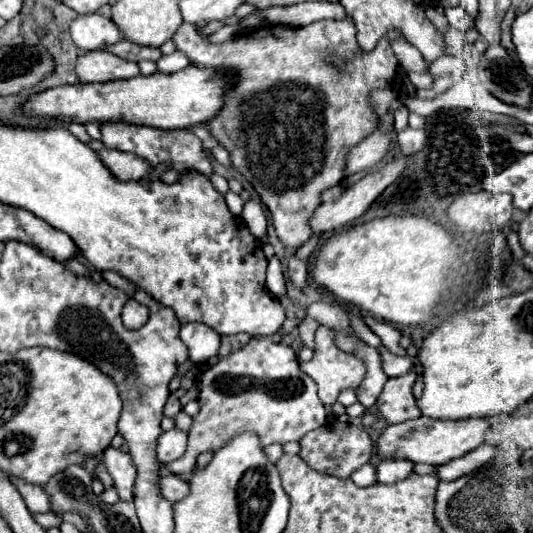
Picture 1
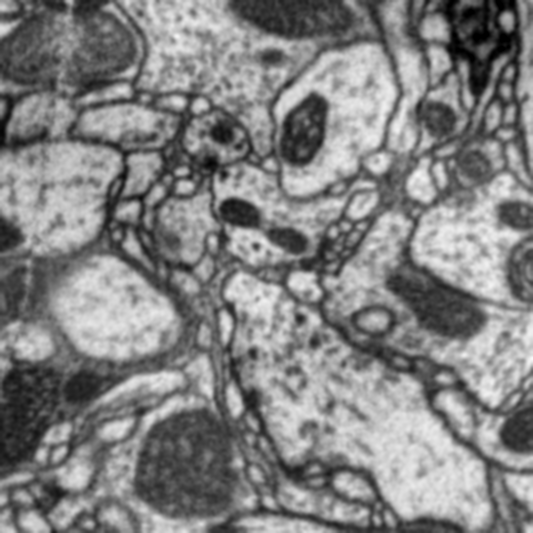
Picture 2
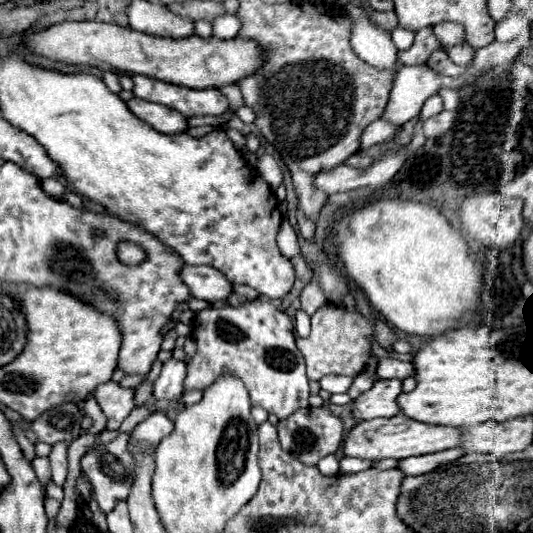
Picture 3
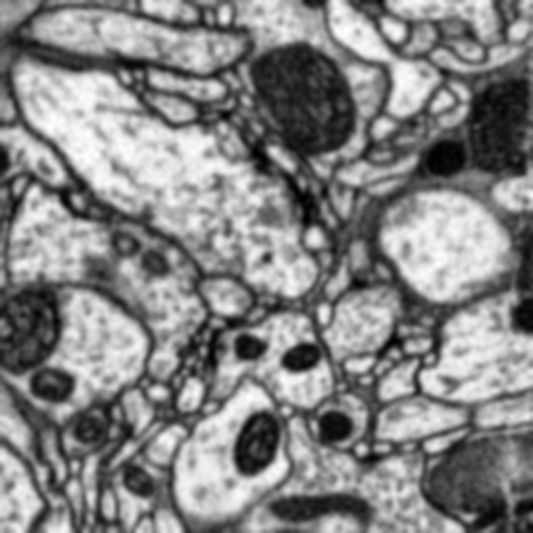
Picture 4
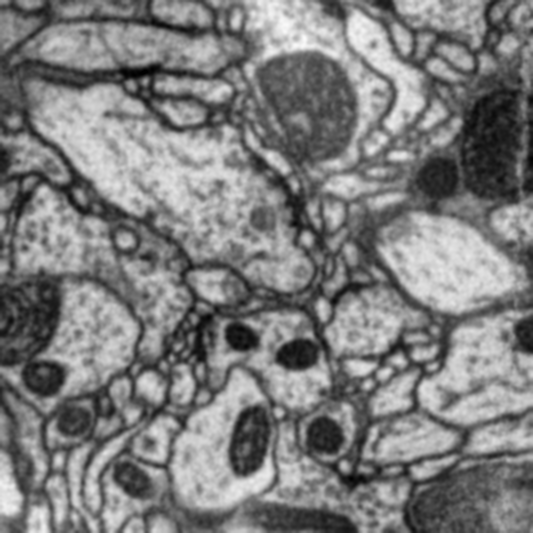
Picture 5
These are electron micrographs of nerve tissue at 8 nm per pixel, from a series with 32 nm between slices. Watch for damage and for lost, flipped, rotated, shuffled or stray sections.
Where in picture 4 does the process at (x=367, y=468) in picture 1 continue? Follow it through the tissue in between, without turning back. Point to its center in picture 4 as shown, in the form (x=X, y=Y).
(x=362, y=449)

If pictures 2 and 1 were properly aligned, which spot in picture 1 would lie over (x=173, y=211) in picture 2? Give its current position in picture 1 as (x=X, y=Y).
(x=352, y=371)

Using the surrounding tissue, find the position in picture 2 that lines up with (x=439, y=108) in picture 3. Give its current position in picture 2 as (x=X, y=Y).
(x=54, y=449)

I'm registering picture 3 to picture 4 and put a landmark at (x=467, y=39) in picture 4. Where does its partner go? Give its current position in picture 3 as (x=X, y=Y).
(x=458, y=41)

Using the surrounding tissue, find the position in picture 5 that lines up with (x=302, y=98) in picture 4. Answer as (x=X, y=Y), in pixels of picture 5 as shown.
(x=312, y=106)

